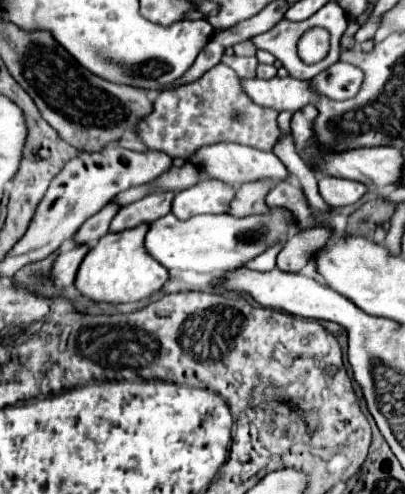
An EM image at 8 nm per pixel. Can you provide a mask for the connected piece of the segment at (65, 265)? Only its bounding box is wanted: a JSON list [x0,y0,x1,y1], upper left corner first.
[51,247,89,287]

